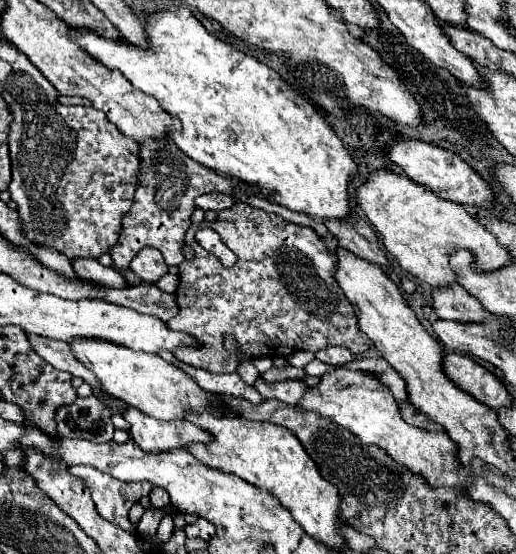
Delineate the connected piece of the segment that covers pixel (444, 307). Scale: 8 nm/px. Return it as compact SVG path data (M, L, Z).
M450 285L448 289L434 289L434 311L440 319L456 323L484 323L490 313L474 301L474 297L460 285Z

